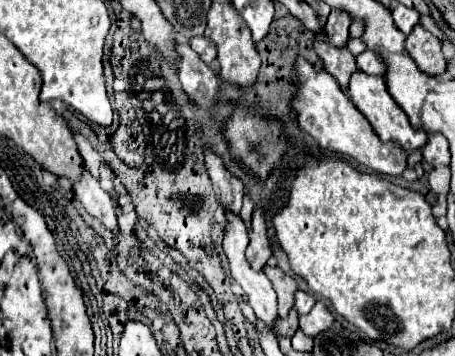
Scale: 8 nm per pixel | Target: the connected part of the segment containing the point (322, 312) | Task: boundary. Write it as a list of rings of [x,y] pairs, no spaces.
[[[316,302],[316,306],[308,314],[300,316],[300,330],[306,336],[316,336],[316,334],[328,330],[332,326],[332,322],[334,322],[334,318],[332,318],[330,310],[322,302]]]

